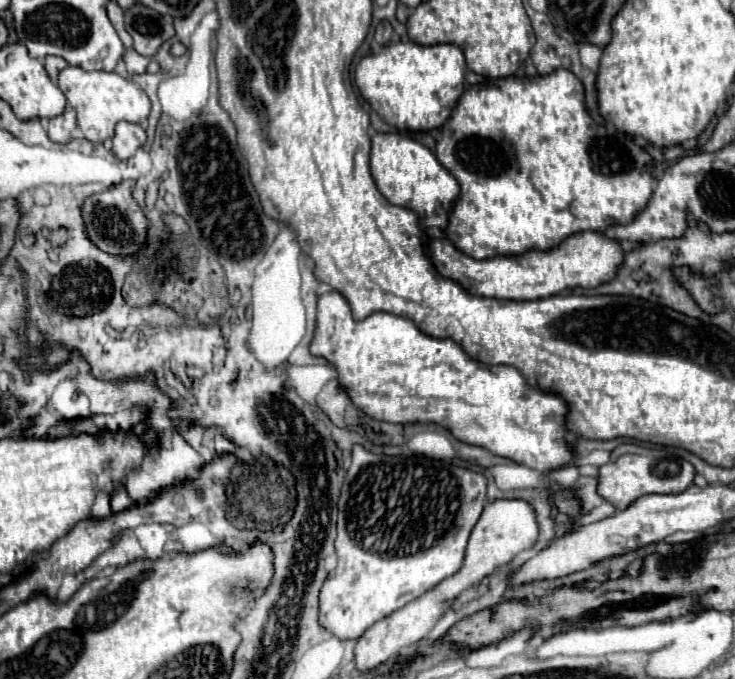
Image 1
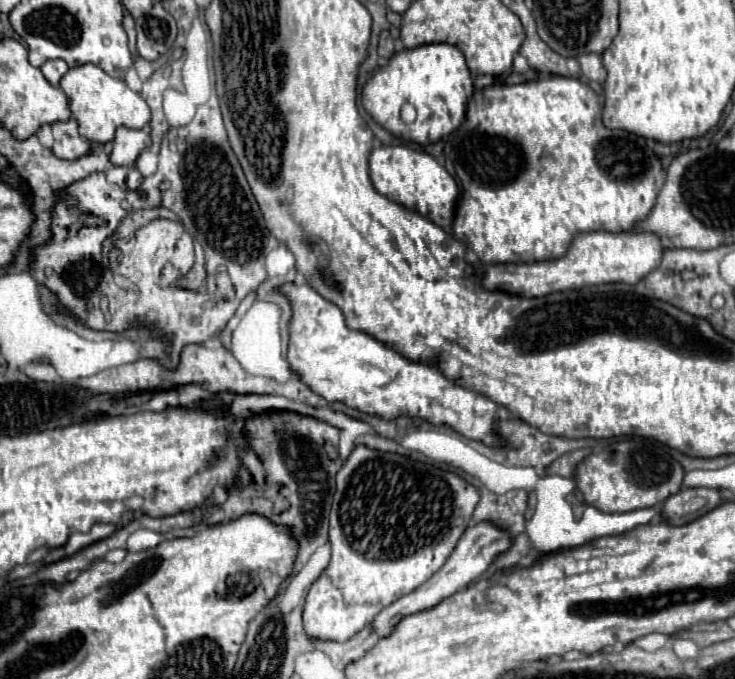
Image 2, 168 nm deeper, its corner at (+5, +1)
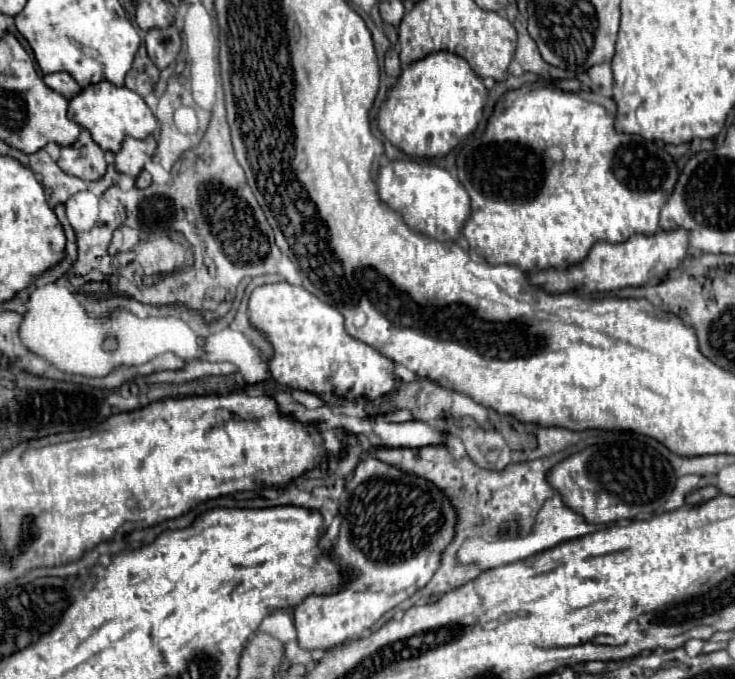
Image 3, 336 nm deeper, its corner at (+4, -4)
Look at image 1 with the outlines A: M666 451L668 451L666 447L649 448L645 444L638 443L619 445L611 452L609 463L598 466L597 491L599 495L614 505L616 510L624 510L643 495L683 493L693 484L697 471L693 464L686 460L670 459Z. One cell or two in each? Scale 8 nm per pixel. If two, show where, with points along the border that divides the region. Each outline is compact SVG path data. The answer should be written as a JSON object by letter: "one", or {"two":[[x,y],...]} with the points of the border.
{"A":"one"}

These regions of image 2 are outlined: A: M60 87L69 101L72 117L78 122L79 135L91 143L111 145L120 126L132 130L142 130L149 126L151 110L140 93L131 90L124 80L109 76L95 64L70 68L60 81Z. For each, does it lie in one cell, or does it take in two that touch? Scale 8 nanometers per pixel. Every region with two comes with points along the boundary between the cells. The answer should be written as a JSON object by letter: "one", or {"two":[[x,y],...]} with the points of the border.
{"A":"one"}

